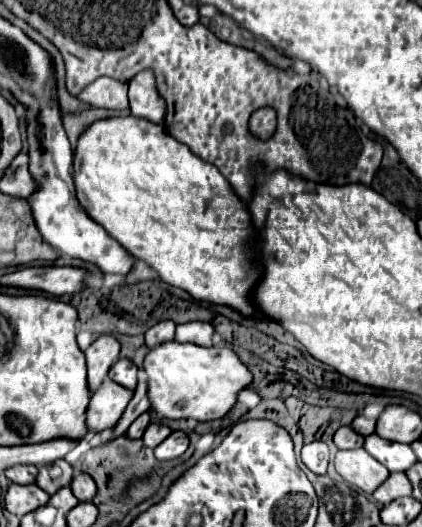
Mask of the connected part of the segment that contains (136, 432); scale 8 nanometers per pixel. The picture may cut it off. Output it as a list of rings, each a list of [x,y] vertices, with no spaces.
[[[143,413],[143,415],[139,415],[139,417],[131,423],[131,427],[127,429],[125,435],[127,435],[129,439],[141,439],[147,425],[149,425],[149,413]]]

